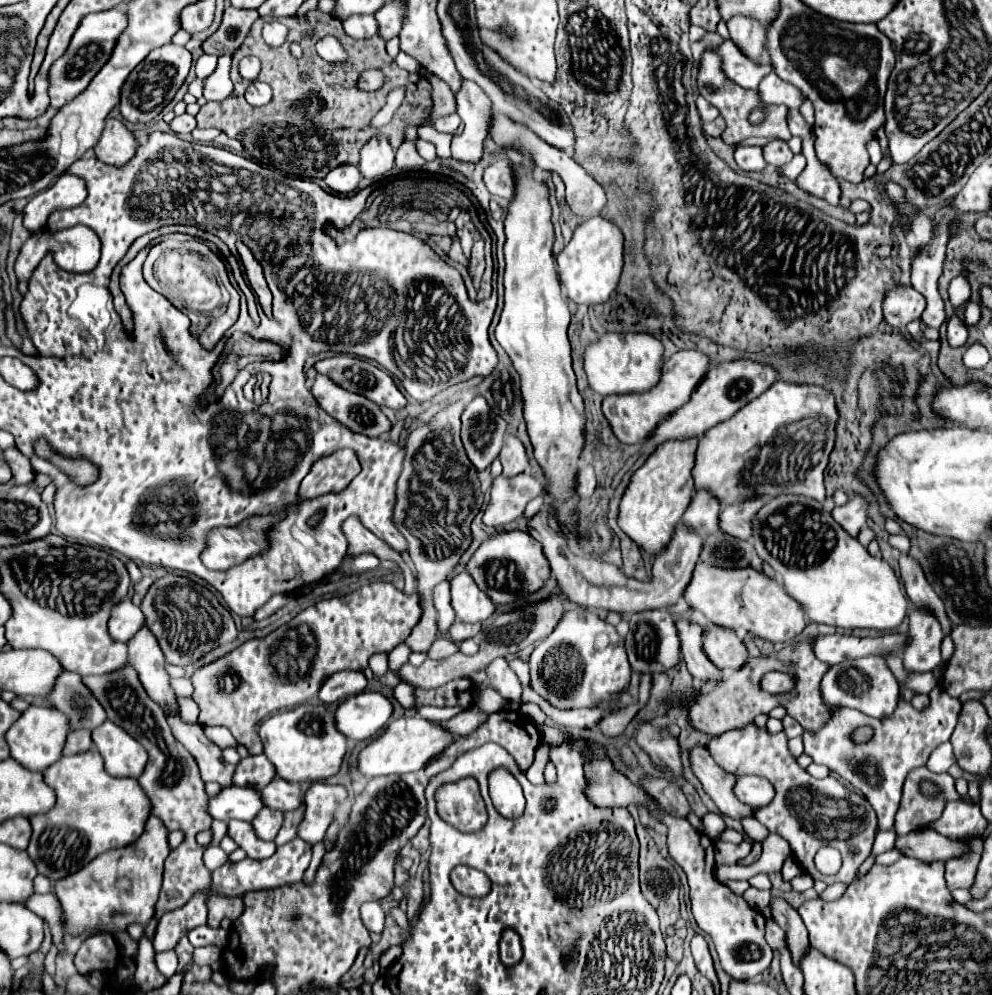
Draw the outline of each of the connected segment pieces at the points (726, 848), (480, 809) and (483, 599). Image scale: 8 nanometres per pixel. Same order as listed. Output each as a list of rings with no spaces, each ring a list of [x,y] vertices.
[[[718,841],[716,843],[716,863],[718,865],[736,865],[750,853],[750,841],[742,841],[740,845]]]
[[[462,779],[458,783],[444,785],[436,793],[436,801],[440,817],[464,833],[480,831],[488,821],[484,799],[474,779]]]
[[[462,571],[448,579],[450,583],[450,597],[452,597],[452,609],[456,613],[456,619],[462,623],[482,623],[494,613],[494,603],[488,599],[486,593],[482,593],[474,579]]]

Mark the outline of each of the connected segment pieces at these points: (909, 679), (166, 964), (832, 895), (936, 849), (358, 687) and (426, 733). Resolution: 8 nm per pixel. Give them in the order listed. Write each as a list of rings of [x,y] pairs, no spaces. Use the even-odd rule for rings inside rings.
[[[892,655],[890,659],[886,659],[886,663],[894,671],[894,677],[898,679],[898,683],[903,688],[911,689],[922,694],[929,694],[938,685],[932,672],[909,673],[906,671],[902,659],[898,659],[896,655]]]
[[[164,951],[164,953],[156,953],[156,967],[158,971],[170,979],[174,973],[176,973],[176,965],[178,965],[178,959],[176,959],[176,953],[174,951]]]
[[[834,883],[834,885],[830,885],[820,897],[822,897],[824,901],[834,901],[834,899],[842,897],[846,889],[848,889],[848,885],[844,885],[844,883]]]
[[[920,829],[896,839],[894,849],[898,849],[906,857],[914,857],[920,861],[934,861],[934,859],[946,861],[950,857],[966,853],[968,843],[948,839],[932,829]]]
[[[340,671],[328,677],[320,689],[320,699],[324,703],[338,703],[350,695],[356,695],[364,691],[368,685],[368,679],[364,677],[362,671]]]
[[[418,715],[400,717],[392,721],[376,739],[372,739],[360,753],[358,753],[358,769],[366,777],[380,777],[380,775],[392,775],[392,773],[412,773],[424,767],[432,757],[442,753],[454,737],[444,731],[440,725],[432,725],[424,721]]]

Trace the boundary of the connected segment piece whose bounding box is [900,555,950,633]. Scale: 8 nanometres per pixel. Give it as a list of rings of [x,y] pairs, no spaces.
[[[902,555],[900,557],[900,575],[902,575],[902,583],[906,587],[906,593],[914,601],[914,605],[932,609],[938,615],[944,633],[950,633],[950,625],[948,625],[946,613],[944,613],[944,605],[942,605],[940,597],[936,597],[936,593],[928,585],[920,565],[916,565],[916,561],[912,561],[912,557]]]

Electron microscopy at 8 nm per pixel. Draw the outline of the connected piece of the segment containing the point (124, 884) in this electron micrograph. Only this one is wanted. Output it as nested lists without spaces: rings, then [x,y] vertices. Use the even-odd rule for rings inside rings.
[[[150,815],[144,833],[128,847],[102,853],[80,871],[56,883],[56,895],[64,907],[68,931],[72,935],[100,927],[108,933],[126,929],[130,923],[146,925],[154,917],[154,905],[160,893],[164,861],[170,853],[168,831],[164,823]]]

